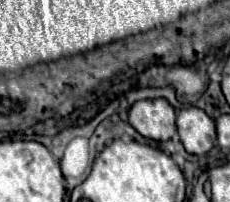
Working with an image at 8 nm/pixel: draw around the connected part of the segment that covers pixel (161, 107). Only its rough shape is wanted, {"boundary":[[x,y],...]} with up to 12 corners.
{"boundary":[[167,99],[137,101],[129,123],[153,141],[175,133],[175,109]]}

